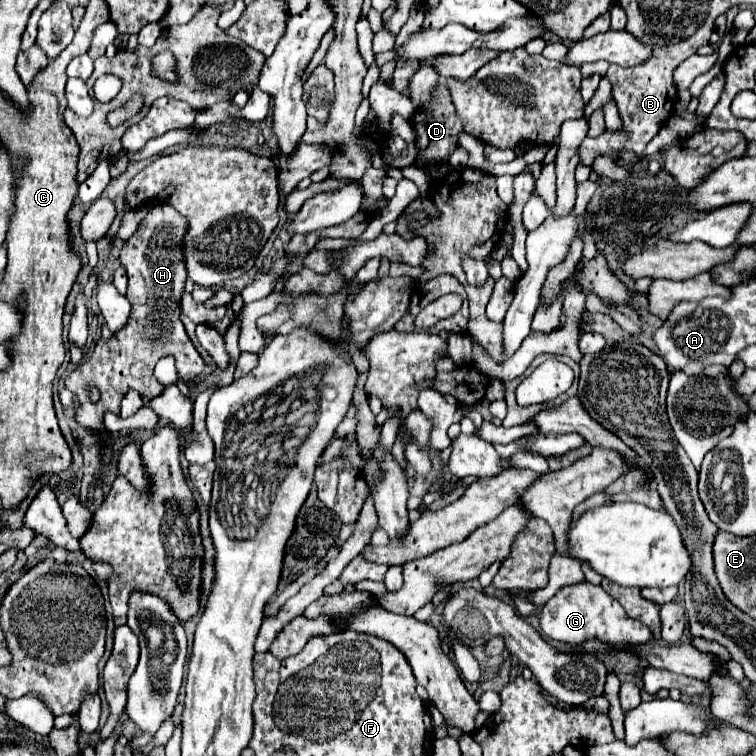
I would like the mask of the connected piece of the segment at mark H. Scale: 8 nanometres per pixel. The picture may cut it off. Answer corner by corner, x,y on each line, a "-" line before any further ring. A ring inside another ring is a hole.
154,206
148,212
148,216
140,222
138,230
124,242
124,248
120,252
120,260
122,260
122,266
128,272
128,292
126,292
126,298
132,304
132,314
130,314
128,326
124,326
124,330
120,330
120,334
114,334
110,340
102,340
100,338
96,342
94,354
90,356
90,360
86,360
84,364
80,364
66,378
66,388
76,394
76,402
78,402
76,420
82,426
102,432
104,430
104,424
102,424
104,412
110,410
110,412
118,414
120,412
120,400
124,398
124,394
130,388
132,390
138,390
144,400
150,400
150,398
162,394
164,386
154,378
154,366
156,366
156,362
162,356
174,354
176,368
178,368
178,376
182,380
196,378
196,376
202,374
204,360
196,352
196,348
190,342
190,338
188,338
188,334
184,330
184,324
180,320
180,294
184,290
184,280
186,280
186,274
184,274
184,258
180,258
180,242
182,242
182,236
184,236
184,218
180,218
180,214
176,214
176,210
172,210
168,206
-
90,388
98,388
100,390
100,400
98,402
92,402
90,400

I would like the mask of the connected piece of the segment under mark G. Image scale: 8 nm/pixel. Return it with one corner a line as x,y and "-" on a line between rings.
588,580
560,588
538,612
542,632
548,640
564,642
570,646
582,646
588,640
606,644
648,644
652,642
652,630
642,622
628,618
624,608
602,586
594,586

